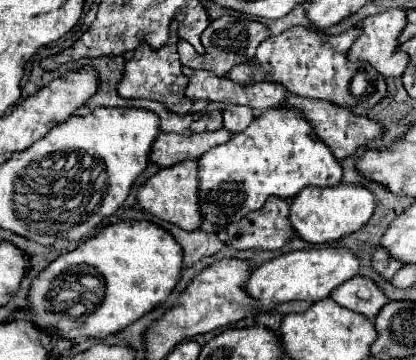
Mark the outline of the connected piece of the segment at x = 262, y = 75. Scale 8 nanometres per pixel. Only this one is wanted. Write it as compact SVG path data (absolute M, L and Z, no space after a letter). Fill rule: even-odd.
M293 27L277 37L263 41L257 49L255 59L249 65L235 65L227 73L227 79L239 85L251 85L259 81L281 83L293 95L323 99L339 107L349 107L355 115L365 115L385 97L387 87L383 75L379 75L373 67L363 67L361 63L347 61L347 51L355 43L357 35L361 35L357 27L333 37L319 35L317 31L309 31L305 27ZM353 85L363 85L359 87L361 91L357 89L357 95Z

